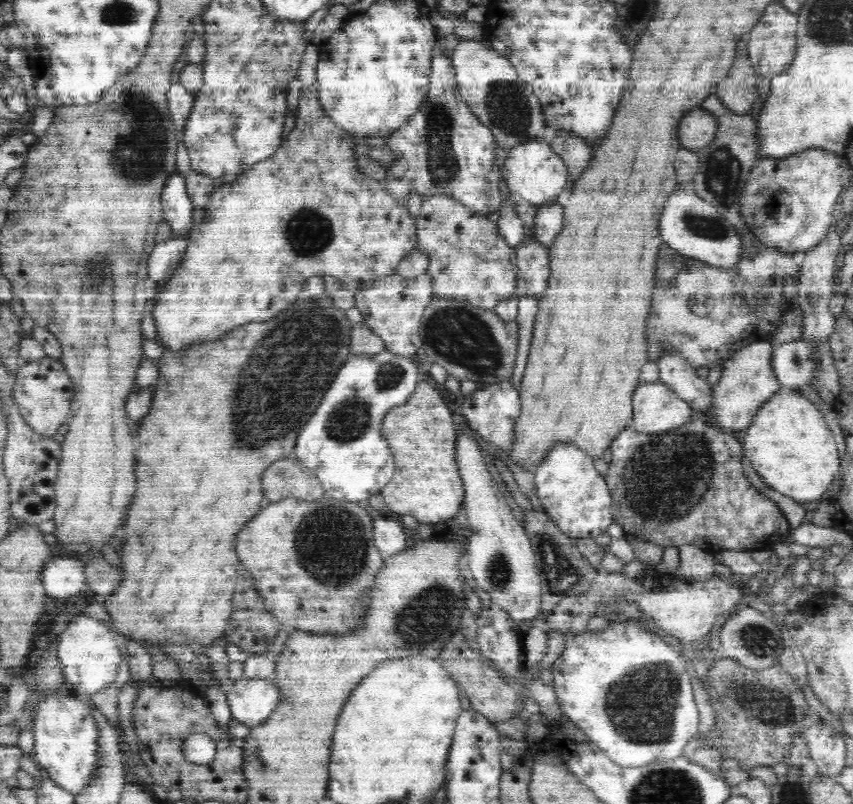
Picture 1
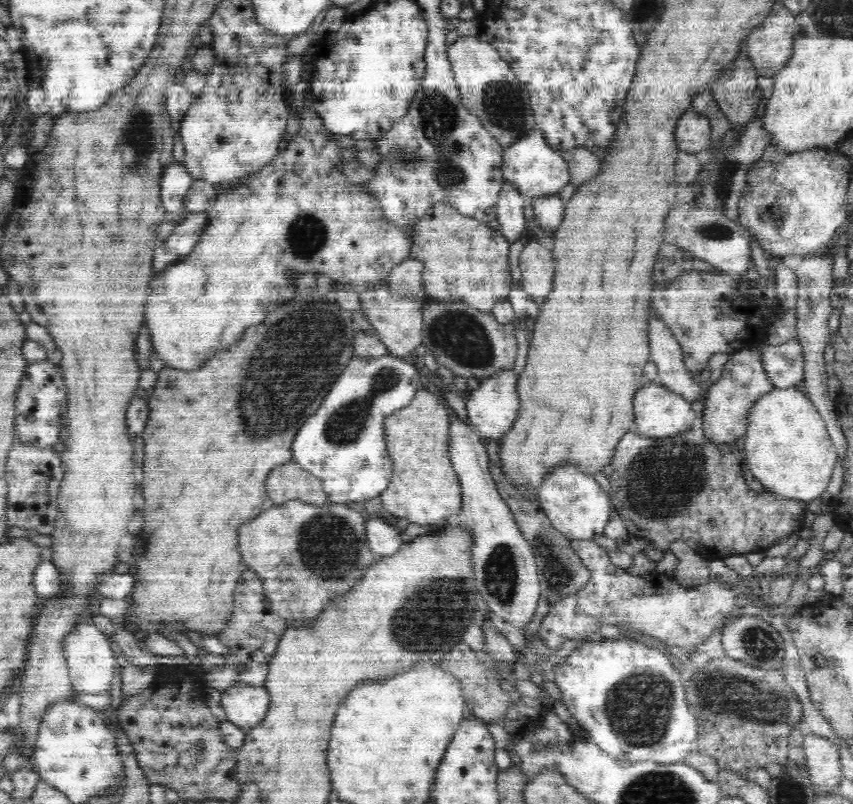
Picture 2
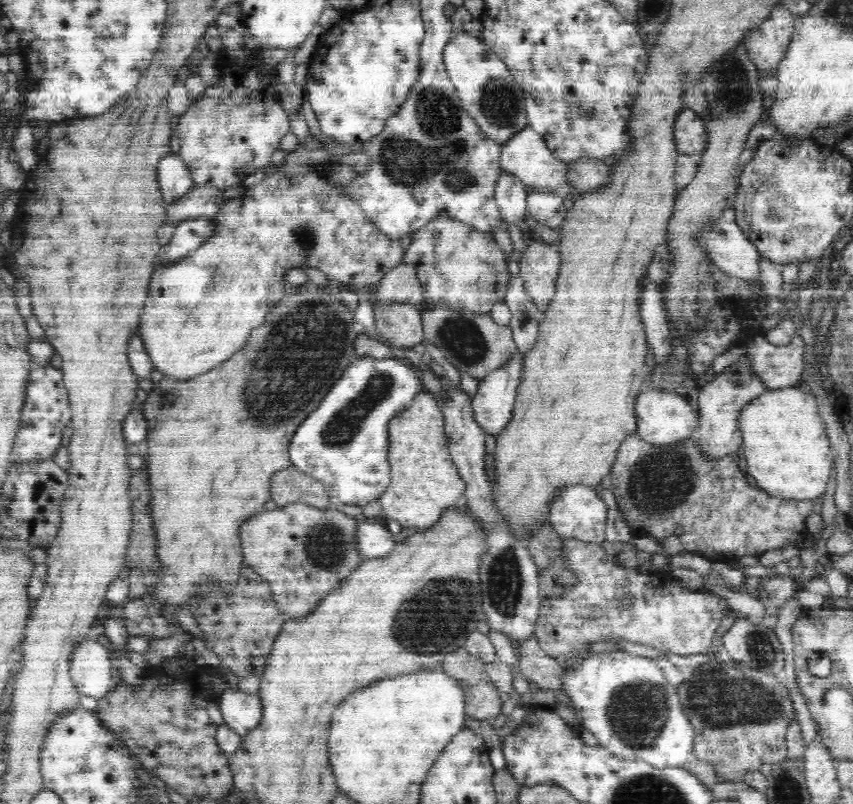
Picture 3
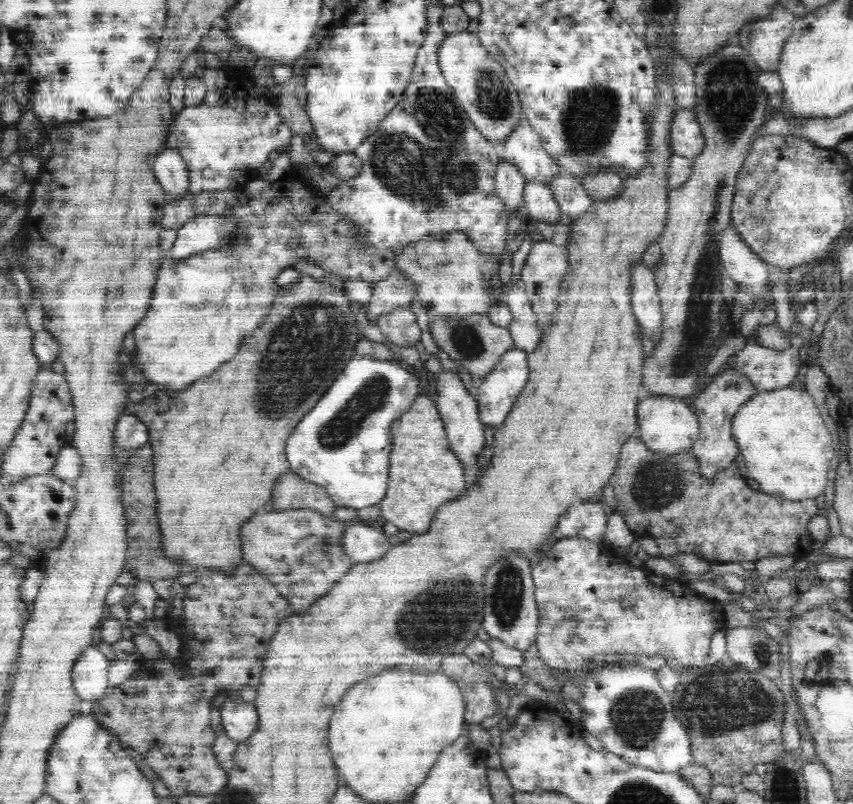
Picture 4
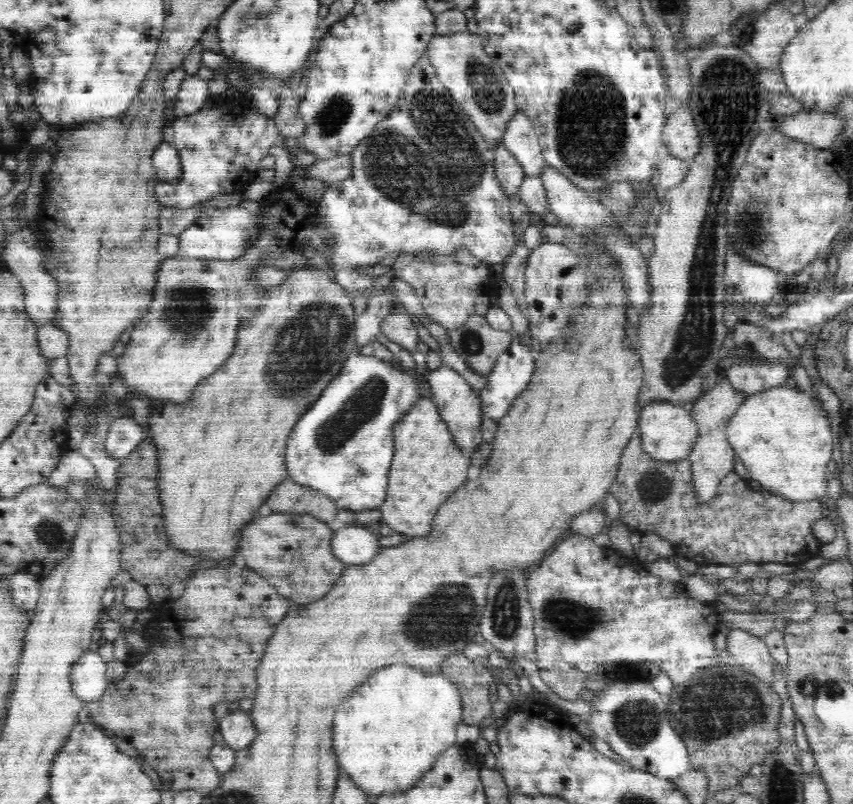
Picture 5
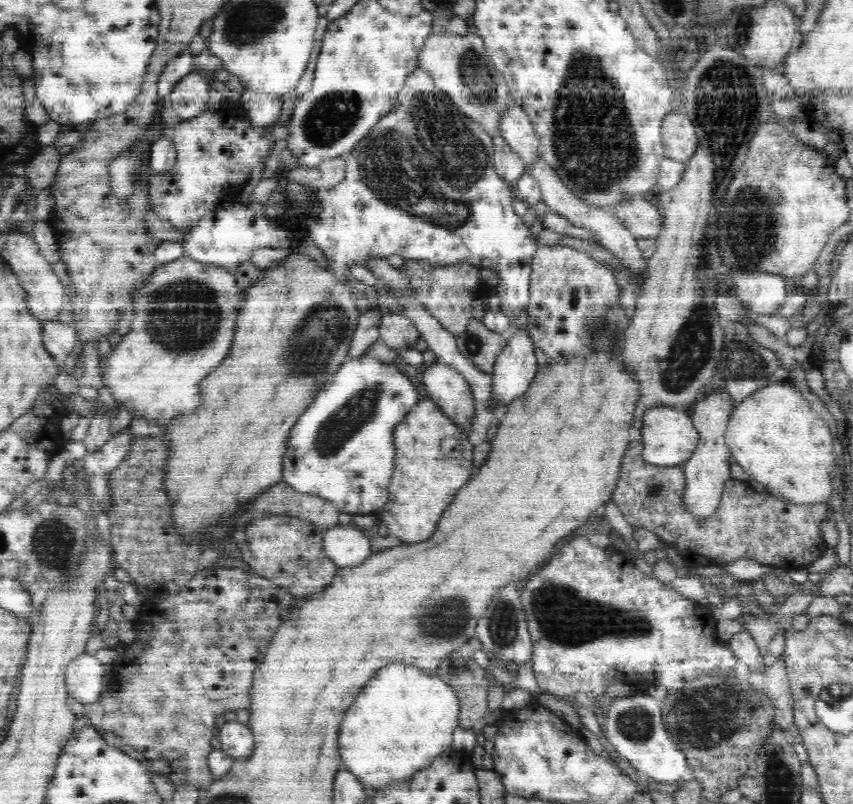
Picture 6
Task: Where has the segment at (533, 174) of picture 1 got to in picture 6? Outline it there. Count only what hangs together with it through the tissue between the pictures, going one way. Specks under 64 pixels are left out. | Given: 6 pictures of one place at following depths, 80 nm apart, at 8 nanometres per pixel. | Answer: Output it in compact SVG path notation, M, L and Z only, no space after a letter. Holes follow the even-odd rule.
M516 104L505 110L501 118L501 135L526 168L540 159L540 143L528 113Z

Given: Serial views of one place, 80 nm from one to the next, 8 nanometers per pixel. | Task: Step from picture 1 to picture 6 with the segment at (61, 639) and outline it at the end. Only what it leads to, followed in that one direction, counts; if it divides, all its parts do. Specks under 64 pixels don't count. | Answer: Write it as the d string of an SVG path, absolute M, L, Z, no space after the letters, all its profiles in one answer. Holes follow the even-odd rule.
M81 654L65 670L66 690L72 698L84 704L96 702L102 692L104 664L94 654Z

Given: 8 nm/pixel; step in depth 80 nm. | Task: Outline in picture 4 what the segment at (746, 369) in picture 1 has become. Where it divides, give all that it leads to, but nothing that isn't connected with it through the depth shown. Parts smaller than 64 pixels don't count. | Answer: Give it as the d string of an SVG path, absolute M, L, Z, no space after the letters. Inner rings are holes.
M730 368L719 372L695 399L694 414L699 422L699 434L691 450L698 459L698 467L701 468L702 476L705 478L714 478L720 471L726 470L735 462L739 446L736 438L733 438L732 420L738 409L756 394L758 393L754 389L754 384L745 376L738 375L738 371L734 371L734 368Z

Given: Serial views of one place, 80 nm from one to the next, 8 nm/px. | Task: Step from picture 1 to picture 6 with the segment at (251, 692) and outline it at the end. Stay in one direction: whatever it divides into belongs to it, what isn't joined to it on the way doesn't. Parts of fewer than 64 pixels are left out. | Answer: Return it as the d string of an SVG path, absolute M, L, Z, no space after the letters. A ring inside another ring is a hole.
M228 717L219 736L221 749L233 758L233 762L242 762L254 752L255 740L249 725L238 722L234 717Z

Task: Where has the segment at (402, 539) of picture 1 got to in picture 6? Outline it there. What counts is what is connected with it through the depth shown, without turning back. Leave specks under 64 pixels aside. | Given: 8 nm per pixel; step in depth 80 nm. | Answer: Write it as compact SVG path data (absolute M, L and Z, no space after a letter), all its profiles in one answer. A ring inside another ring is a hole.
M354 524L324 530L326 556L339 568L362 564L370 556L370 540Z

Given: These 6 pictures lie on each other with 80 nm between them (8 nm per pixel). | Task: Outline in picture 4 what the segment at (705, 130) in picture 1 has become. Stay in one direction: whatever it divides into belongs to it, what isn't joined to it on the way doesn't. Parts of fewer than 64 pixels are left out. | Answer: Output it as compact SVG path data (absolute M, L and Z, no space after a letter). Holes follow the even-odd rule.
M678 108L670 128L670 146L675 155L686 158L700 154L705 140L693 109Z

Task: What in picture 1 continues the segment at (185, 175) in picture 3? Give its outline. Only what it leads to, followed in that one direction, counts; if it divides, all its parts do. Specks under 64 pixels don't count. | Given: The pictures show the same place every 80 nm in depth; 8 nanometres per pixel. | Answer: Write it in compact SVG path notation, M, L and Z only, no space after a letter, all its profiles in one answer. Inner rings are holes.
M174 171L161 192L164 222L170 225L174 236L186 238L193 226L193 202L186 190L185 177Z

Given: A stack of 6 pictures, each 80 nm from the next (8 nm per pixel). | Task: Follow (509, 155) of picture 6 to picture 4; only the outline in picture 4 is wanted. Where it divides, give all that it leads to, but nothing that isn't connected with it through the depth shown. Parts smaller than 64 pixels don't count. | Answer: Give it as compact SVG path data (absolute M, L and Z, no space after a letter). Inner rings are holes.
M500 161L495 174L495 193L502 199L508 212L516 210L524 215L523 192L526 177L506 161Z

